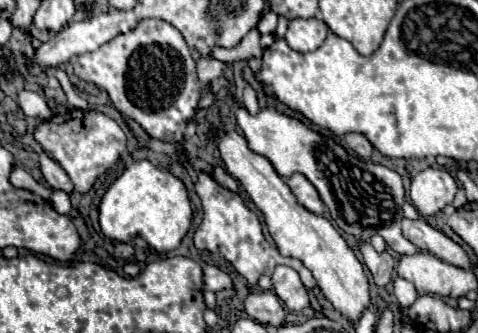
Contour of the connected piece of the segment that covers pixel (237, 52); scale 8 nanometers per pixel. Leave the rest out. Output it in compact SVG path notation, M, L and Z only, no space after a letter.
M252 29L244 37L244 41L234 49L224 49L220 45L212 47L212 57L216 57L218 61L228 61L228 63L232 63L232 61L248 61L250 57L262 57L262 47L260 47L258 39L260 39L258 29Z

